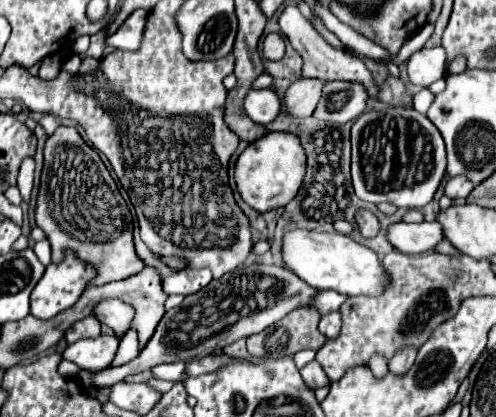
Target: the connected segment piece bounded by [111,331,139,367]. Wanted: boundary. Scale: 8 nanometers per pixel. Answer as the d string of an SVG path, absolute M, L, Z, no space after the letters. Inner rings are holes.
M127 331L125 337L119 343L119 351L115 353L115 359L111 361L111 367L115 365L125 365L131 359L135 359L139 355L139 341L137 341L137 333L135 331Z

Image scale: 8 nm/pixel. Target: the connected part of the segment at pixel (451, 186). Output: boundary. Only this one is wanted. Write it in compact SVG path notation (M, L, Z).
M455 175L455 177L447 179L447 183L445 183L445 195L449 195L451 199L465 199L473 187L475 185L469 181L469 177Z

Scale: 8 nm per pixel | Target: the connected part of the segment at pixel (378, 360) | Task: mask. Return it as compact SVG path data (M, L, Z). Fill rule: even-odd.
M373 355L369 367L375 373L375 377L383 377L387 373L387 359L383 359L383 355Z

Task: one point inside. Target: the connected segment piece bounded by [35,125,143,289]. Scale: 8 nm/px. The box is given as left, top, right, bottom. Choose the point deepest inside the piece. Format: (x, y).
(78, 207)

